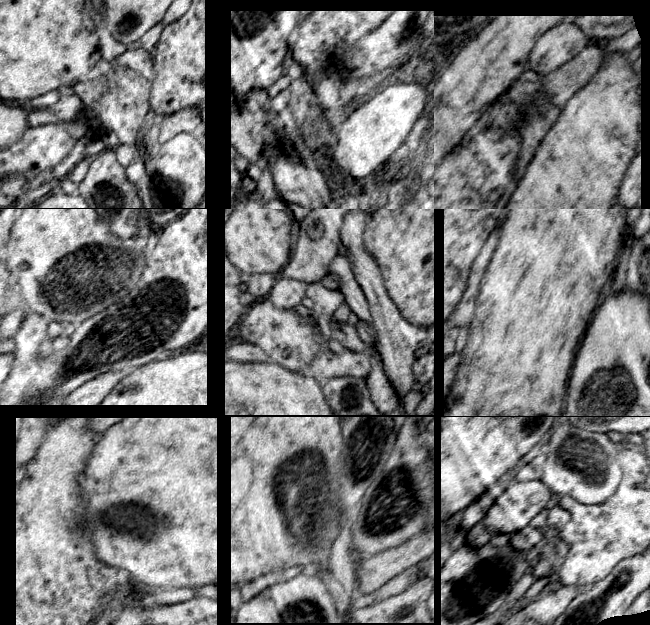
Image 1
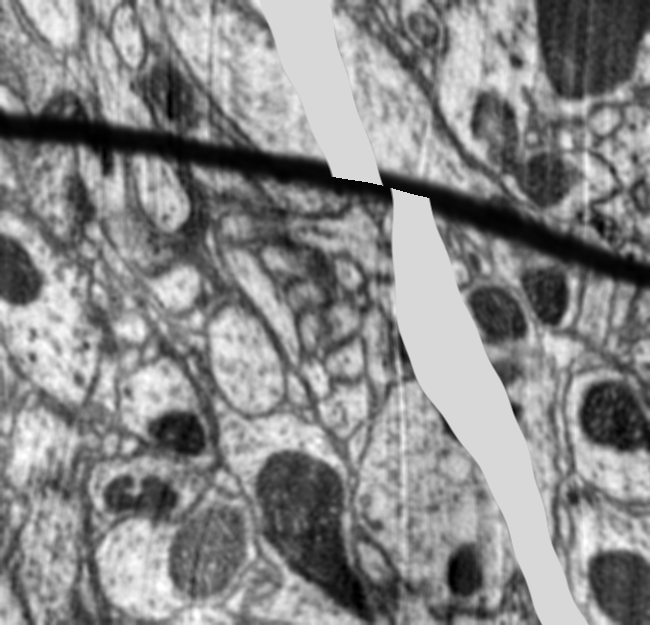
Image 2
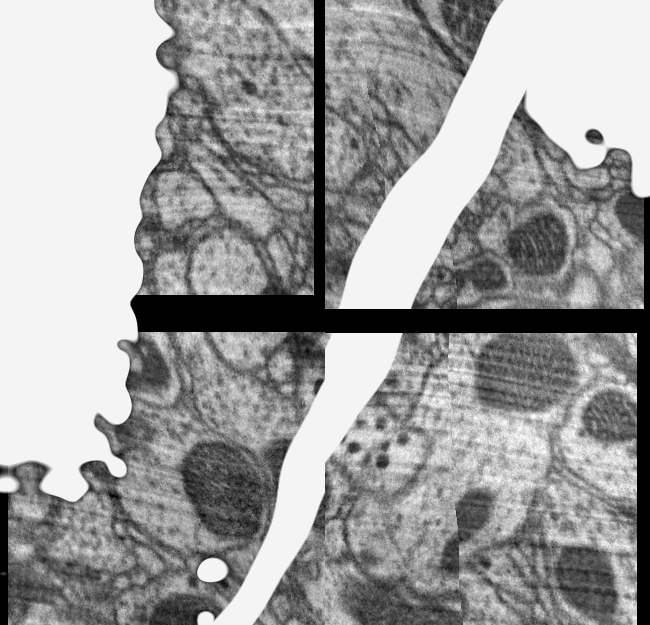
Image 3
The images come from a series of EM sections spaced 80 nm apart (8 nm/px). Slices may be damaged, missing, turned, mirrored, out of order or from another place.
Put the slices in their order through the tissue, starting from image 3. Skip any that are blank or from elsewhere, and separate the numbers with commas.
3, 1, 2

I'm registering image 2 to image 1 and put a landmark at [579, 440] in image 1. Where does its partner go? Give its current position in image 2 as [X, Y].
[533, 172]

